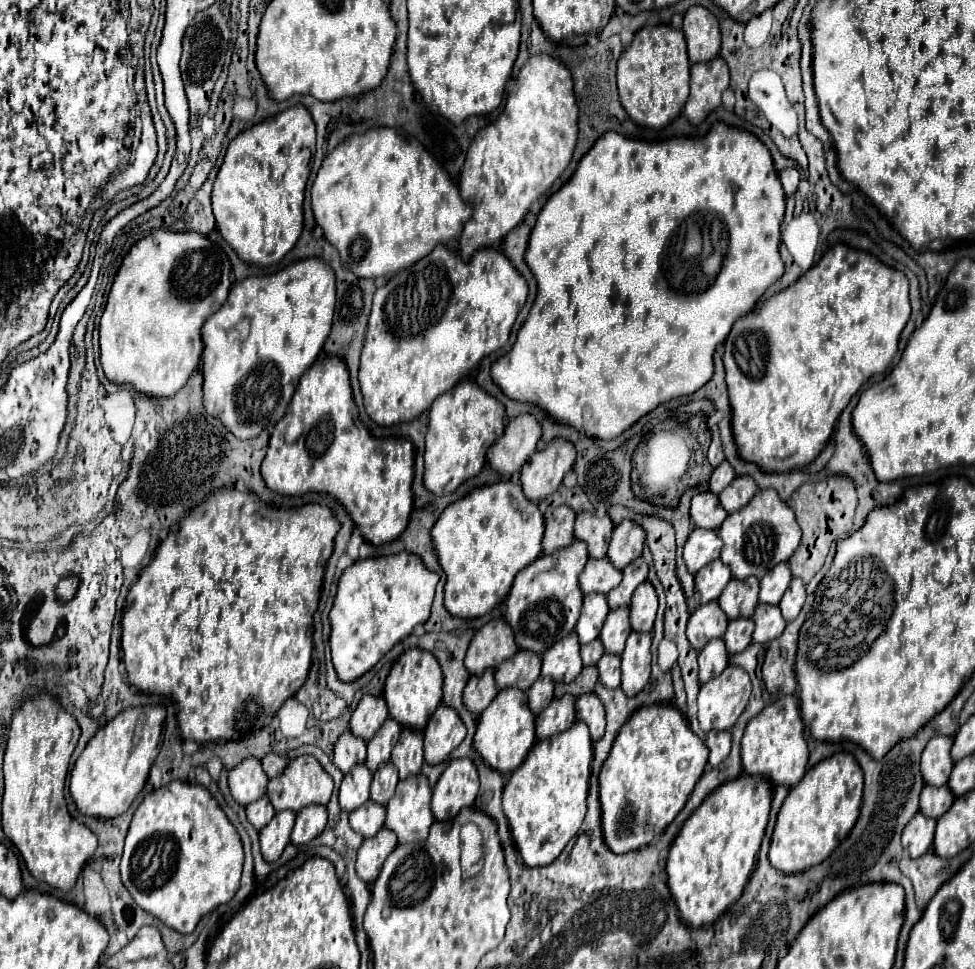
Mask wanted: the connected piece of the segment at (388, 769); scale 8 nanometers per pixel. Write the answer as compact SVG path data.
M392 761L382 763L382 767L378 767L378 771L374 773L374 781L372 781L372 793L370 799L380 805L386 805L386 801L394 795L398 783L398 769L394 767Z

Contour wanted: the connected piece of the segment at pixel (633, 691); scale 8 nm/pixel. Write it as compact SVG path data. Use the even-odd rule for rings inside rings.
M632 631L626 641L626 649L622 653L622 691L626 691L626 695L638 695L650 679L650 645L650 633Z

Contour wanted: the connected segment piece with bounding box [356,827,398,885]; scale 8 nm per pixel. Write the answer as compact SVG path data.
M382 827L374 837L364 839L362 847L358 849L358 859L356 859L358 877L366 881L368 885L374 883L374 879L380 875L380 869L386 857L390 855L390 851L394 851L396 845L398 845L396 835L386 827Z

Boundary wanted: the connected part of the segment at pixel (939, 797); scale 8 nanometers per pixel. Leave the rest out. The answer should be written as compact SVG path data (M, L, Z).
M924 785L920 793L920 811L926 811L926 815L938 819L944 815L954 803L954 795L948 785L944 787L934 787L934 785Z

